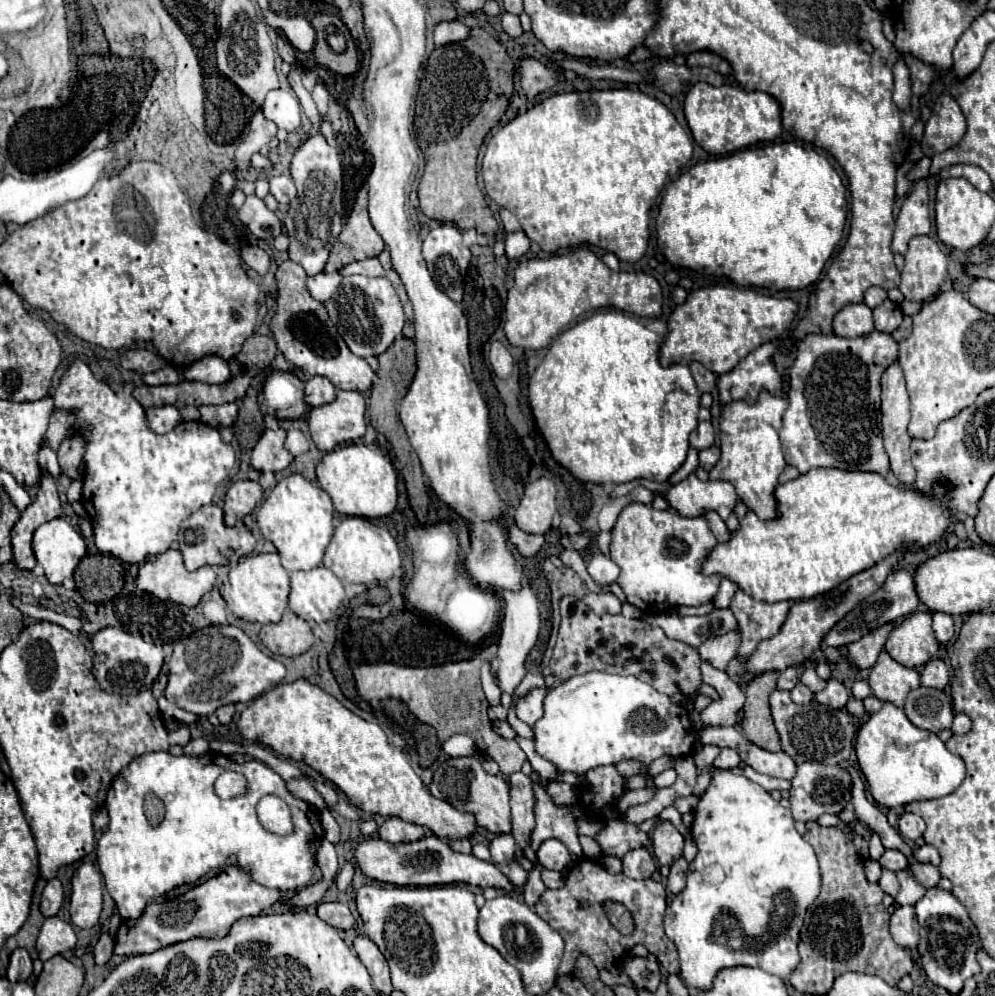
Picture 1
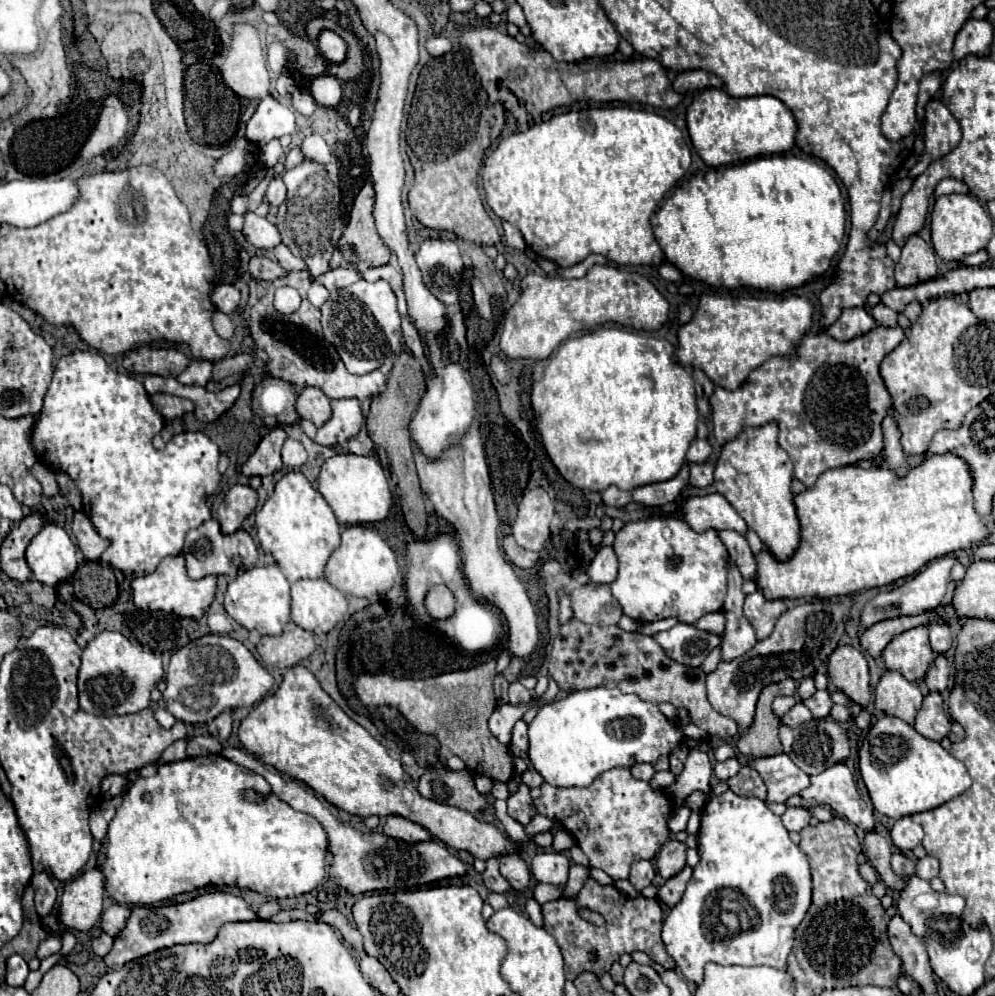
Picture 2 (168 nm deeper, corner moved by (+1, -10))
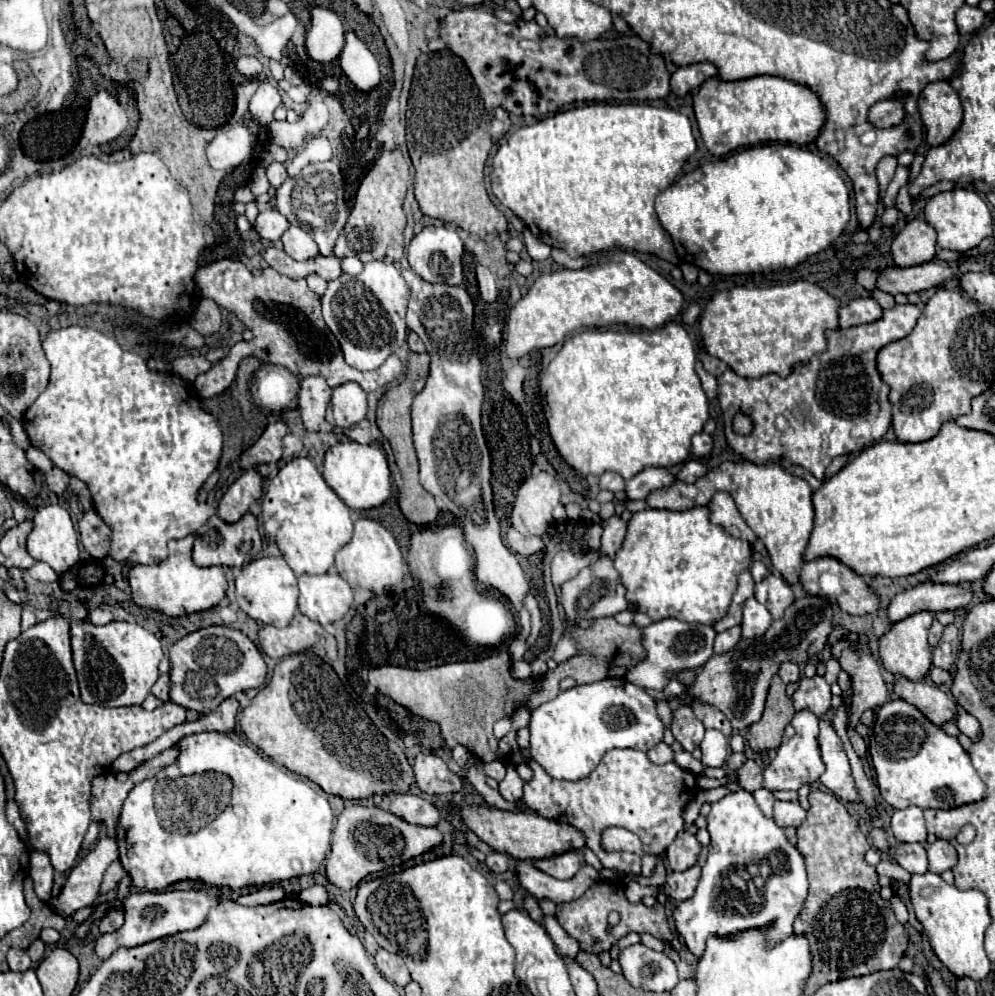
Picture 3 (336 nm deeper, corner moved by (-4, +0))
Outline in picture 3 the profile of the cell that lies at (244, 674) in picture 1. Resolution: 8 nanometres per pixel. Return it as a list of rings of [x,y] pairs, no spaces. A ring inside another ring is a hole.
[[[208,626],[184,636],[170,648],[170,662],[170,700],[200,714],[218,708],[236,692],[260,688],[268,676],[268,666],[254,642],[228,626]]]

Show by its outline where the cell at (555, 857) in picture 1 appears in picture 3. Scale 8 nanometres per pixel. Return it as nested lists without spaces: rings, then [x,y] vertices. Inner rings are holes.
[[[568,850],[568,852],[562,852],[562,854],[554,854],[550,858],[534,860],[532,864],[538,870],[546,872],[548,876],[552,876],[552,878],[568,880],[578,872],[578,868],[582,866],[582,860],[580,860],[580,854],[576,850]]]

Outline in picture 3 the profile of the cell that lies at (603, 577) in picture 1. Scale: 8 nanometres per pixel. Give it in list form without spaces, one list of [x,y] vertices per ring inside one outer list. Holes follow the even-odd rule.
[[[612,516],[610,520],[606,520],[600,554],[608,556],[608,558],[614,558],[616,552],[620,550],[622,542],[624,542],[624,536],[626,536],[626,522],[622,522],[618,516]]]

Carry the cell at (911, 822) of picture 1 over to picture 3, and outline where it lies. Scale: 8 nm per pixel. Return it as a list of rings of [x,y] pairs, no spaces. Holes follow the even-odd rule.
[[[908,806],[904,810],[894,810],[892,814],[892,834],[898,842],[926,842],[924,814],[918,806]]]

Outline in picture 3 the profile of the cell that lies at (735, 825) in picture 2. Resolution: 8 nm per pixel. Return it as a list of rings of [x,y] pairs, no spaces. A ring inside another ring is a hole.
[[[746,790],[730,792],[714,802],[706,820],[710,852],[694,896],[680,902],[672,912],[678,934],[696,958],[702,958],[708,936],[736,938],[744,930],[754,928],[768,932],[768,948],[778,946],[794,934],[794,920],[802,912],[808,896],[804,856],[790,844],[784,828],[774,818],[764,816],[754,796]],[[764,862],[770,868],[768,874],[760,870]]]

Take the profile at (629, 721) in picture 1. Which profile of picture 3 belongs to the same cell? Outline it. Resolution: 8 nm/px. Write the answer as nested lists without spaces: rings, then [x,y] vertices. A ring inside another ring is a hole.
[[[604,678],[594,684],[574,686],[566,692],[560,692],[554,700],[544,702],[532,712],[528,728],[530,728],[530,756],[552,778],[582,780],[598,766],[602,756],[612,748],[634,748],[640,752],[648,752],[652,746],[662,742],[666,726],[656,712],[656,700],[646,690],[630,684],[626,678]]]

